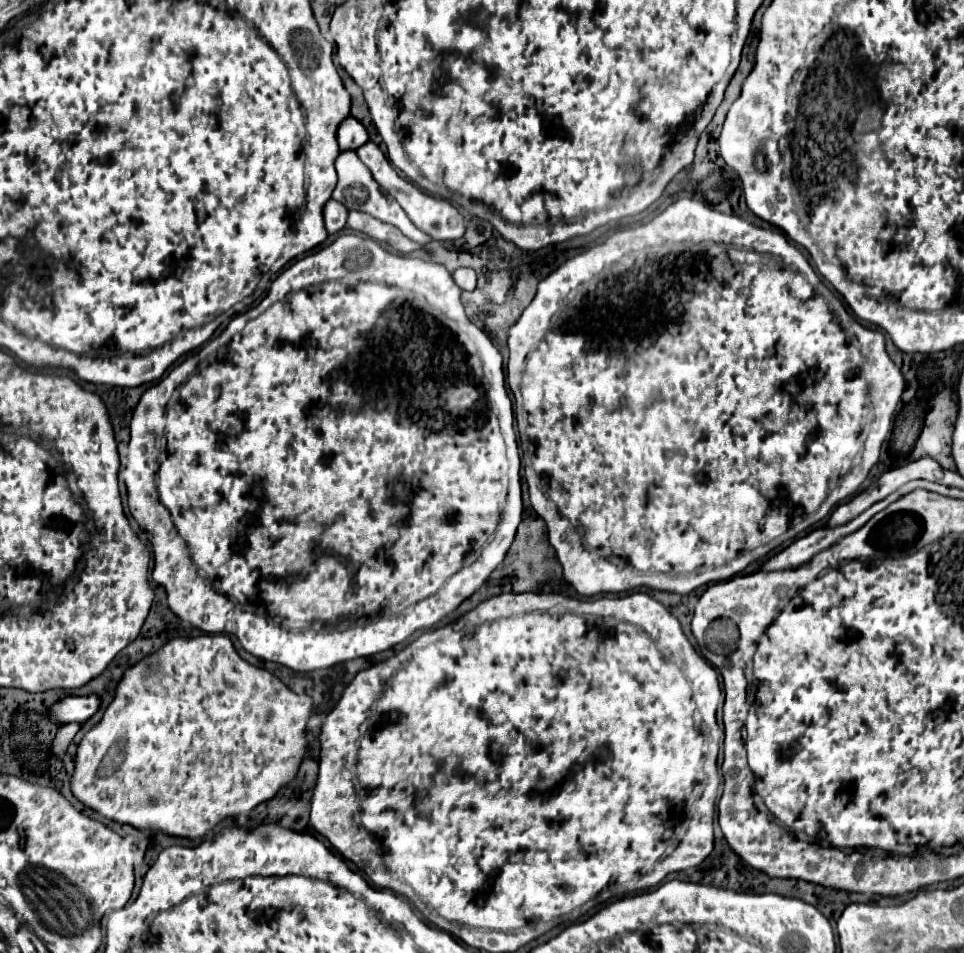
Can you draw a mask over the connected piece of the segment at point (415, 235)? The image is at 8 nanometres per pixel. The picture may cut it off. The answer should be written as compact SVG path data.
M344 151L340 153L340 157L336 159L336 171L338 171L338 185L332 193L332 199L340 201L346 209L356 209L356 211L364 211L384 223L390 223L394 227L398 227L406 237L410 237L412 241L420 243L420 245L426 245L432 241L430 235L426 235L424 231L420 231L416 225L410 223L408 215L404 213L404 209L398 205L398 201L386 191L382 191L382 187L374 181L372 173L368 171L368 167L358 159L358 155L354 151Z

